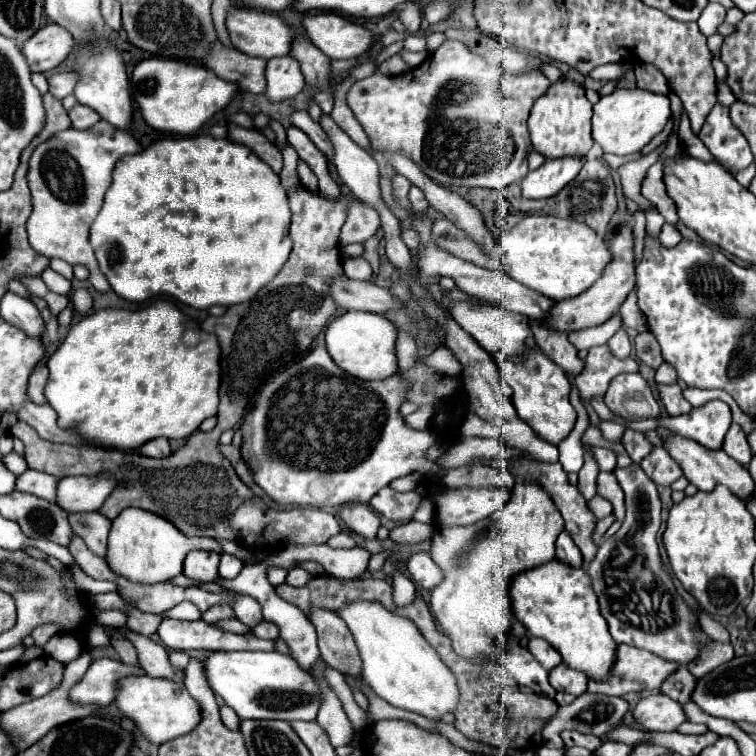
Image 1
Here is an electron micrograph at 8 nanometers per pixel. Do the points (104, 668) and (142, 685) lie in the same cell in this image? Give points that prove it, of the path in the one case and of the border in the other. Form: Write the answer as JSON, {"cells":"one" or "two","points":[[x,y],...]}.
{"cells":"two","points":[[113,702],[115,700],[116,695],[116,682],[118,680],[121,680],[122,678],[131,675],[145,675]]}

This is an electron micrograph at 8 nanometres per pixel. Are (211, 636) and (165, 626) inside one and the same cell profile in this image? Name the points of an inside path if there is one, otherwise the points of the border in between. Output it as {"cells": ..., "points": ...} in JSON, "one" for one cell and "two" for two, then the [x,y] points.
{"cells":"one","points":[[199,638]]}

